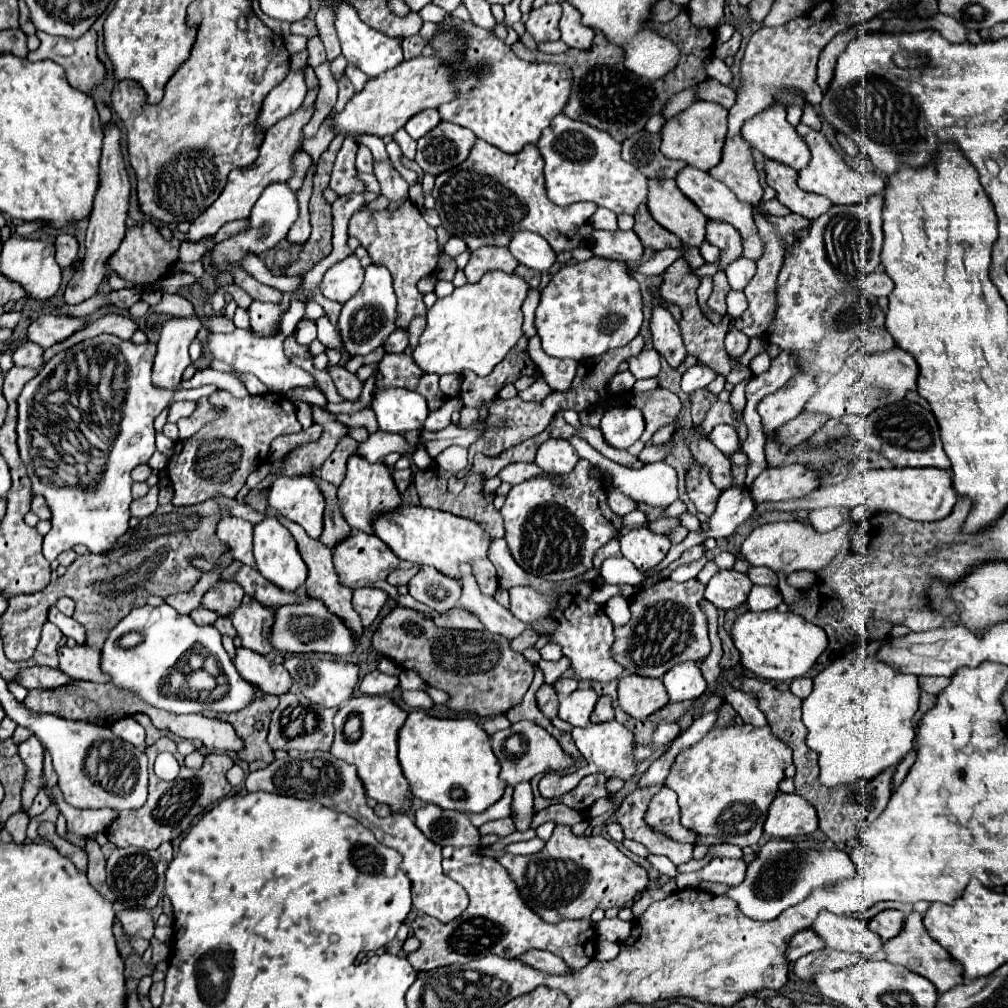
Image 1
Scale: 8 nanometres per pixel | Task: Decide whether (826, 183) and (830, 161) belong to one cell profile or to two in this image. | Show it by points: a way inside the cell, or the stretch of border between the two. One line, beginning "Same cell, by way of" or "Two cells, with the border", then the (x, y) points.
Same cell, by way of (824, 172)

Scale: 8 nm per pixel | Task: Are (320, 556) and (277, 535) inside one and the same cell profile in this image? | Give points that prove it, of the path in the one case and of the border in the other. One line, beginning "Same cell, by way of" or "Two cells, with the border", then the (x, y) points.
Two cells, with the border (274, 513), (276, 520), (292, 533), (298, 547), (298, 552), (306, 563), (308, 577), (305, 585)

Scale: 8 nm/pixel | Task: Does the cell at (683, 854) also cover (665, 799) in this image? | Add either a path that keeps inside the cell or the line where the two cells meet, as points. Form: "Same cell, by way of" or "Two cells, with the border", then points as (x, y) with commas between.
Two cells, with the border (662, 786), (661, 790), (650, 800), (645, 816), (646, 822), (657, 832), (662, 832), (667, 838), (694, 845)

